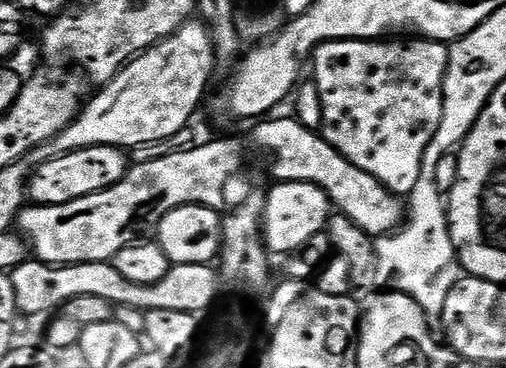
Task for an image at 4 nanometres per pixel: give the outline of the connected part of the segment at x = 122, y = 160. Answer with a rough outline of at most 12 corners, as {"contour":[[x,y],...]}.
{"contour":[[109,145],[42,162],[27,183],[37,205],[116,185],[130,157]]}

